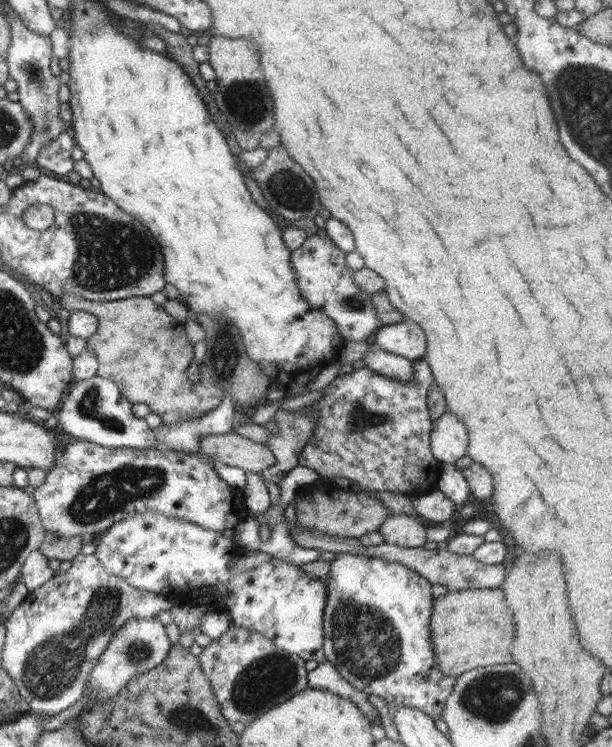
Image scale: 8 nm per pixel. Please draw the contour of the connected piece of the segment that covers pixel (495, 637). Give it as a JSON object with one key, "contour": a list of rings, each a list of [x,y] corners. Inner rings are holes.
{"contour":[[[502,588],[466,589],[448,591],[444,596],[435,597],[430,615],[430,640],[431,648],[436,658],[438,671],[444,677],[458,677],[480,668],[480,666],[492,666],[492,664],[508,664],[512,662],[513,640],[515,637],[515,618],[512,616],[507,600],[504,599]]]}

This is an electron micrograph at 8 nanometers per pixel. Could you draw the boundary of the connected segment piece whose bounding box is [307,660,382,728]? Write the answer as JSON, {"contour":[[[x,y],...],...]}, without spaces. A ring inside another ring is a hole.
{"contour":[[[328,660],[319,664],[312,672],[308,672],[307,682],[312,689],[328,691],[342,697],[342,699],[352,701],[364,715],[370,718],[373,726],[382,728],[380,713],[372,706],[369,700],[370,696],[342,679],[334,664],[331,664]]]}

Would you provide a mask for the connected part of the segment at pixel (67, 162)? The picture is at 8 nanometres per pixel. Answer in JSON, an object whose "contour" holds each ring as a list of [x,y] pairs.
{"contour":[[[64,127],[60,134],[47,144],[47,147],[40,150],[35,158],[35,166],[47,174],[65,179],[75,165],[75,160],[72,159],[72,148],[75,144],[71,130],[69,127]]]}

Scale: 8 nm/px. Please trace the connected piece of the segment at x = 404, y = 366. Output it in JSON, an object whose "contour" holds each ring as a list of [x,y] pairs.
{"contour":[[[372,339],[366,341],[369,349],[361,358],[366,368],[399,381],[413,381],[414,361],[382,350]]]}

